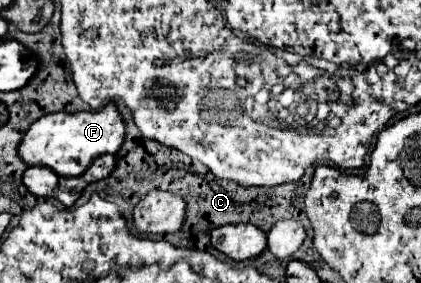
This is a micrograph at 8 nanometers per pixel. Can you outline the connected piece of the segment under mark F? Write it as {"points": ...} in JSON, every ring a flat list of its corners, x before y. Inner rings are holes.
{"points":[[107,104,103,110,95,112,55,112,45,114,35,120,29,130,23,134,17,154,29,166,47,166,61,176,79,176,87,170,87,166,103,154,115,154,123,142,123,118,117,112,115,104]]}

